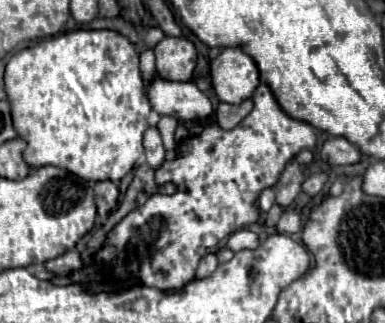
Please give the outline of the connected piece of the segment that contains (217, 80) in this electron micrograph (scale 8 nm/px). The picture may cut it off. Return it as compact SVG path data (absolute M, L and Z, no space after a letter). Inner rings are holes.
M225 48L211 62L211 82L221 102L241 104L259 86L259 72L241 48Z

